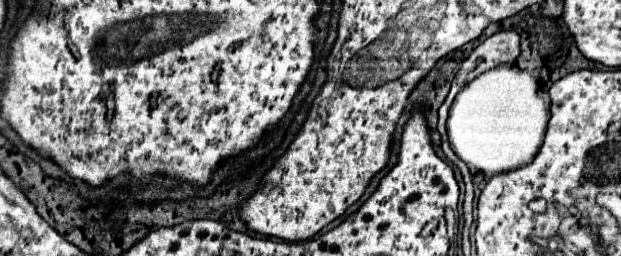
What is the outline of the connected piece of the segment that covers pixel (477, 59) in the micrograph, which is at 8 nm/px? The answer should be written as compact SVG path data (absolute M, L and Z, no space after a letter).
M500 30L494 36L486 38L480 46L474 48L474 52L464 60L462 68L458 70L458 74L452 80L452 90L448 94L448 98L444 100L444 104L440 106L440 122L438 122L438 132L440 136L446 134L446 120L448 120L448 110L452 100L456 98L456 94L476 76L480 76L482 72L486 72L488 68L496 68L500 64L508 64L514 62L520 54L520 34L514 30Z

